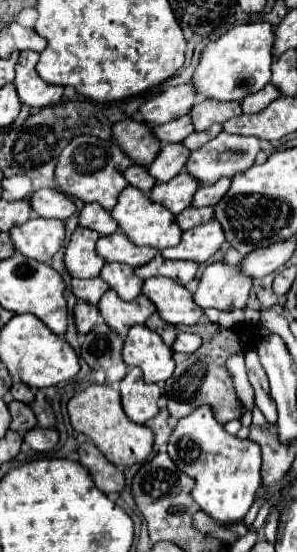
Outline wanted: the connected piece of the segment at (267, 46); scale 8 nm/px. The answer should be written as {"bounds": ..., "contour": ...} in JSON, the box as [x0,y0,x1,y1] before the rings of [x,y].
{"bounds":[193,22,275,100],"contour":[[[269,22],[235,26],[215,42],[209,42],[193,76],[197,94],[215,100],[243,100],[245,96],[261,90],[271,80],[271,64],[275,60],[273,42],[275,30]]]}

